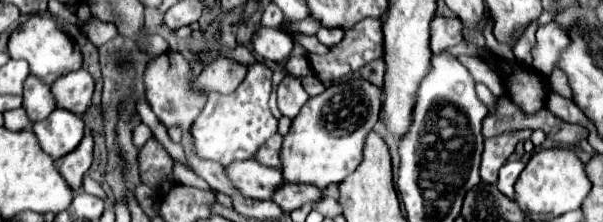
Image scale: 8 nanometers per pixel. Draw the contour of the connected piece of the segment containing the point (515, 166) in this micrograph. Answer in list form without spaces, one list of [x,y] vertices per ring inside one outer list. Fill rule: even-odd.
[[[509,161],[509,163],[505,163],[505,165],[501,167],[501,171],[499,171],[499,181],[497,181],[497,189],[499,189],[503,195],[507,195],[507,197],[513,199],[513,185],[515,185],[519,173],[523,171],[523,167],[525,167],[525,165],[523,165],[521,161]]]

